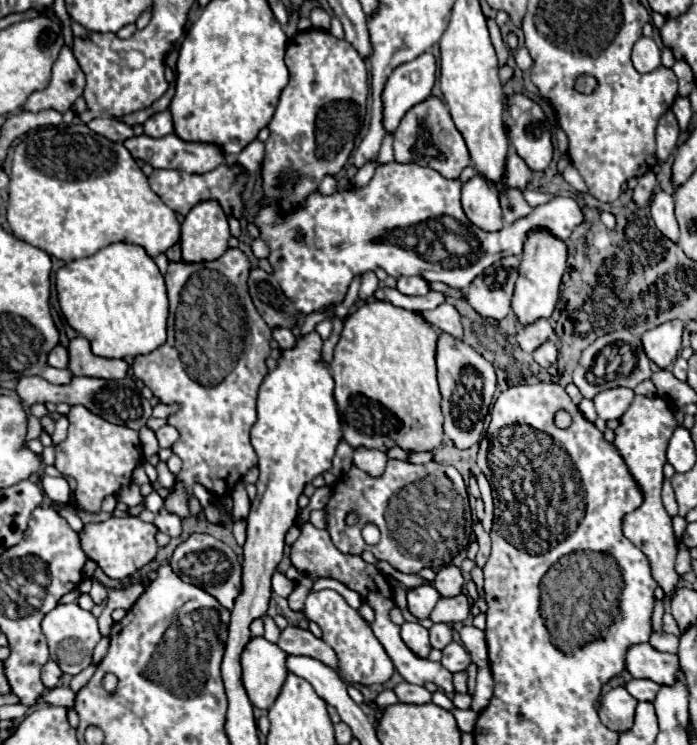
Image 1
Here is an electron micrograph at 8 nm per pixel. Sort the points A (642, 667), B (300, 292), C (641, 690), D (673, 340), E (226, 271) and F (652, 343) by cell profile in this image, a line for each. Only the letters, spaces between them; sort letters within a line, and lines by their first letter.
A
B
C
D F
E

